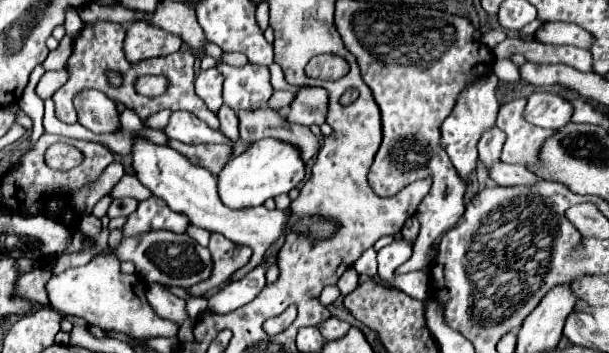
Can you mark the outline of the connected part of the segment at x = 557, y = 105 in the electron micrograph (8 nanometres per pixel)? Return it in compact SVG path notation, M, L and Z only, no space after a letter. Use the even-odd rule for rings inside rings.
M535 91L529 95L525 105L525 119L543 129L559 129L571 121L573 107L567 99L547 93Z

